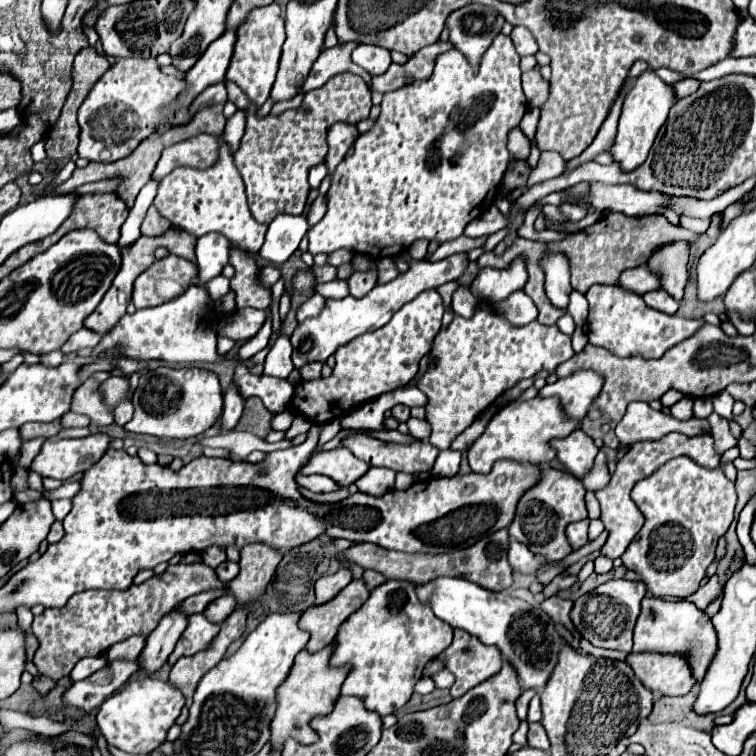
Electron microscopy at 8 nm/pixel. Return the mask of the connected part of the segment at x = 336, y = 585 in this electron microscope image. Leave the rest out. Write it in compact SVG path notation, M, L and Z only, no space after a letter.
M345 566L339 568L339 572L333 576L319 578L315 582L315 596L317 596L315 604L323 604L323 602L331 600L339 590L343 590L351 582L351 578L353 578L353 572L351 572L351 568L345 568Z

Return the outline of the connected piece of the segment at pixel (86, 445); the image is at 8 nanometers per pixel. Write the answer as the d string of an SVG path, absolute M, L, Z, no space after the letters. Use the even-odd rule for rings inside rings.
M103 432L75 440L45 440L41 452L29 468L41 476L67 480L99 460L107 452L109 444L111 436Z

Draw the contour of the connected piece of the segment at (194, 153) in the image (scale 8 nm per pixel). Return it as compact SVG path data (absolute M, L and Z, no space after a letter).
M199 134L179 144L173 144L163 150L161 160L153 172L153 178L161 180L177 166L191 166L191 168L209 168L217 160L219 144L211 134Z

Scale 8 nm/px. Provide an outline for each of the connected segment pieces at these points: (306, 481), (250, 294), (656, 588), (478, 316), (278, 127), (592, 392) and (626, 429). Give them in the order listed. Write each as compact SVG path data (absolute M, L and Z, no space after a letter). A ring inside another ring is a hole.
M299 474L297 484L309 488L311 492L333 492L333 490L341 488L337 482L333 482L327 476L303 476L303 474Z
M233 246L229 264L235 266L235 278L231 280L231 290L235 290L235 294L237 294L237 308L243 308L243 306L251 306L251 308L259 308L259 310L269 308L271 290L263 288L257 282L259 268L257 268L253 256L249 256L243 250L239 250L237 246Z
M733 446L731 450L727 450L723 454L721 464L713 470L707 470L707 468L699 466L689 456L677 456L677 458L671 458L669 462L665 462L653 476L649 476L649 478L635 484L635 488L631 492L631 498L635 500L637 508L643 512L645 524L639 530L637 540L627 546L621 560L623 560L625 568L629 568L629 570L633 570L641 576L641 580L647 584L647 588L657 598L671 596L671 598L683 600L683 598L697 592L701 580L705 578L705 572L707 572L709 564L715 558L715 548L717 548L719 536L723 536L727 532L729 524L733 522L737 494L735 494L735 484L727 480L725 472L723 472L723 466L733 462L739 455L739 446Z
M479 302L471 320L455 316L453 322L435 336L431 356L437 362L419 380L417 388L429 398L425 406L427 422L431 424L429 442L439 450L447 450L499 394L523 378L533 378L539 370L555 372L561 362L573 356L573 346L571 336L563 334L557 326L531 322L517 328L499 318L489 304Z
M343 72L333 76L327 84L323 84L317 90L311 90L305 94L303 104L297 110L285 110L279 116L265 116L265 118L257 118L255 116L255 108L247 102L247 96L237 88L231 86L231 82L225 82L227 92L229 92L229 100L237 104L237 108L247 110L247 126L245 126L245 134L241 138L241 146L233 152L233 160L235 166L245 182L245 190L247 190L247 200L249 200L249 210L253 214L253 218L259 224L269 226L279 214L301 214L305 210L307 204L307 192L309 192L309 182L307 182L307 172L311 166L321 164L327 156L327 130L331 124L335 122L349 122L349 124L357 124L365 118L369 118L369 110L371 110L371 94L365 92L365 80L361 76L355 76L351 72Z
M579 370L575 374L571 374L569 378L557 380L555 384L545 384L539 390L541 398L559 398L563 412L569 418L585 418L593 398L599 394L603 386L603 380L599 374L591 372L591 370Z
M633 402L629 412L617 424L617 438L621 446L631 446L639 440L661 440L669 432L683 432L687 436L709 432L707 420L679 422L663 410L653 410L647 402Z

